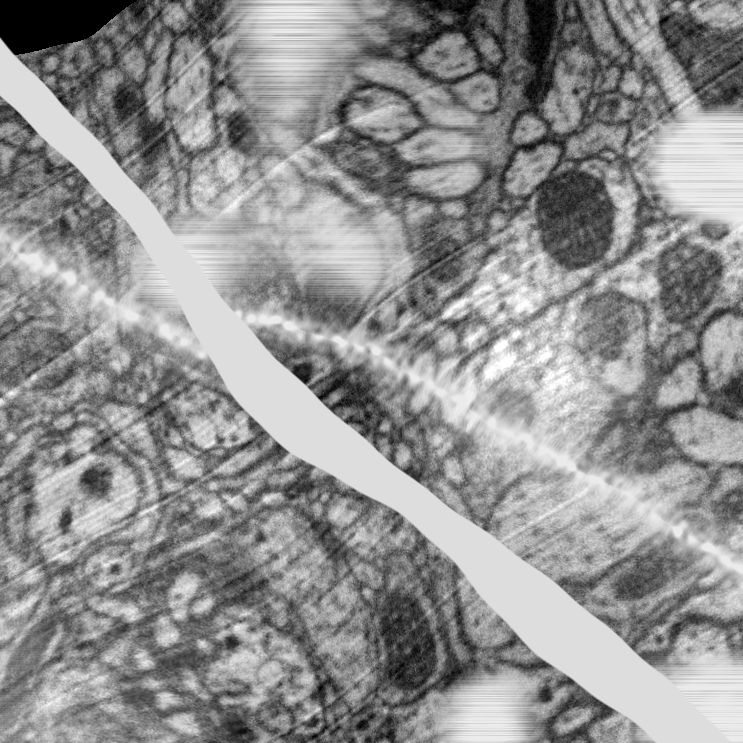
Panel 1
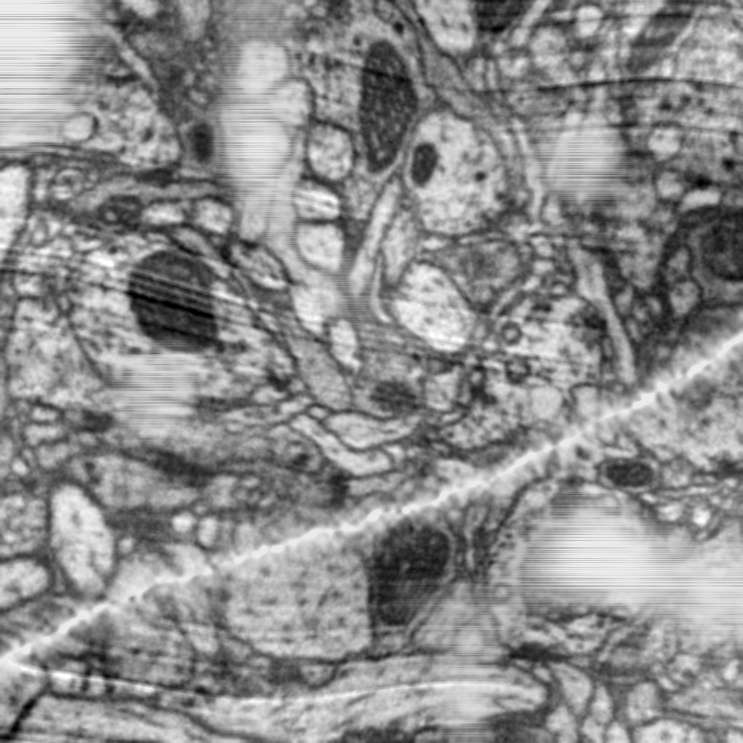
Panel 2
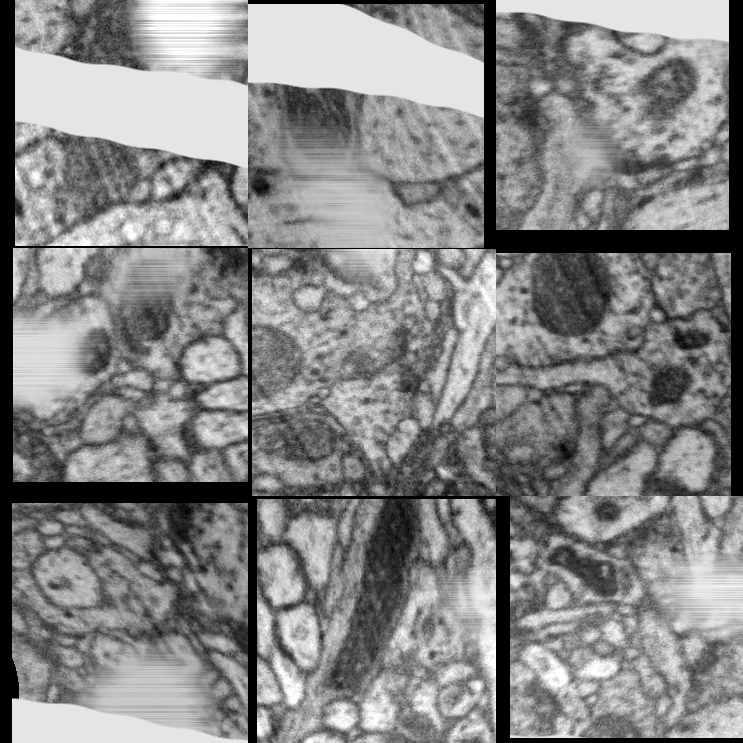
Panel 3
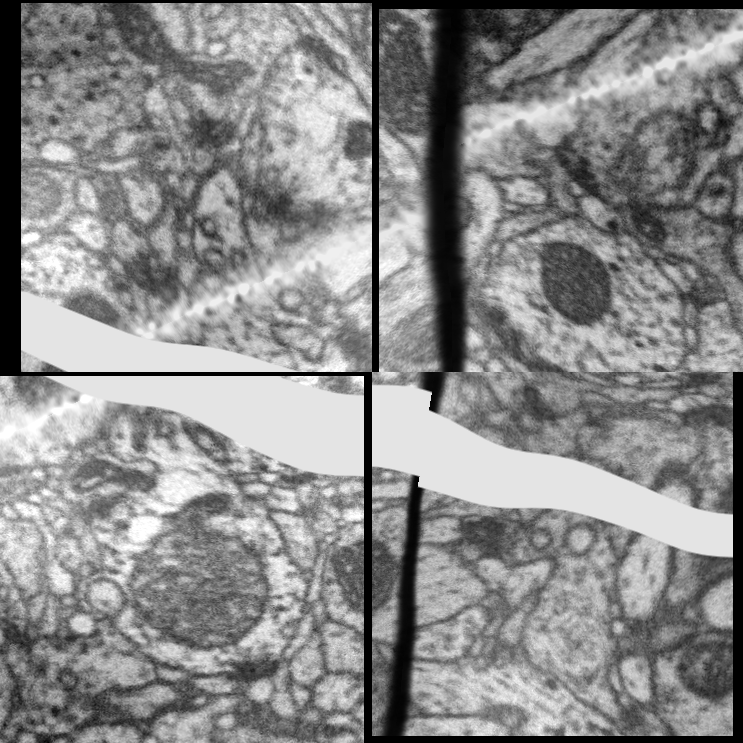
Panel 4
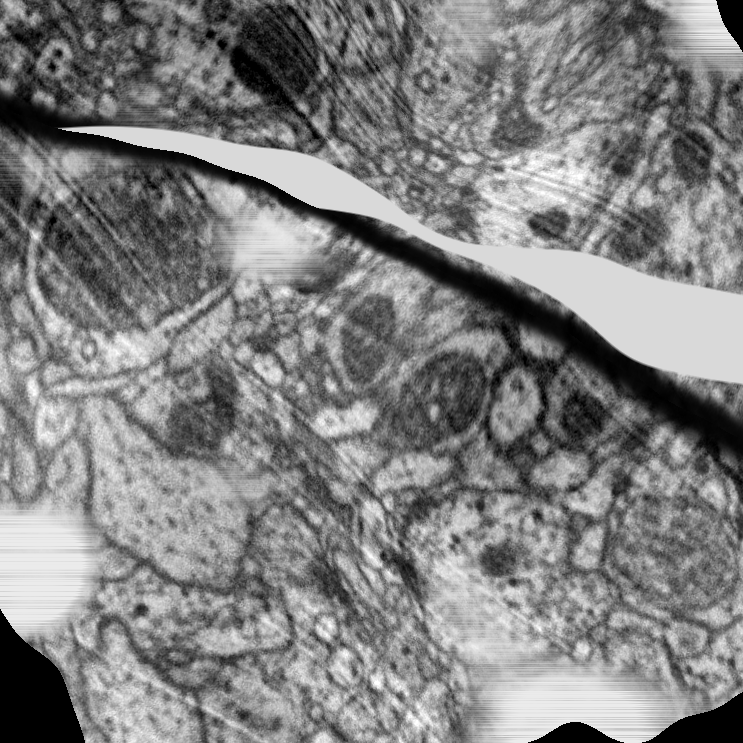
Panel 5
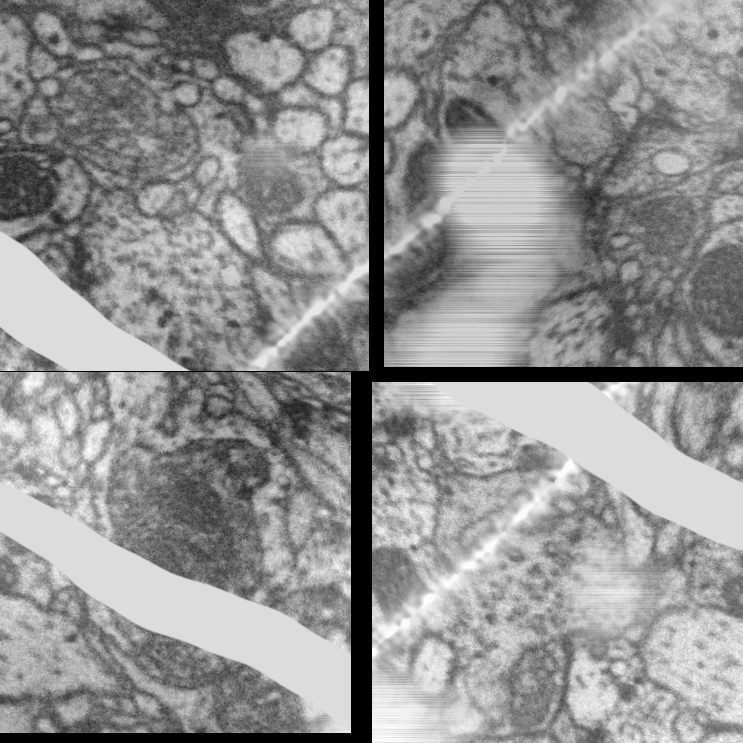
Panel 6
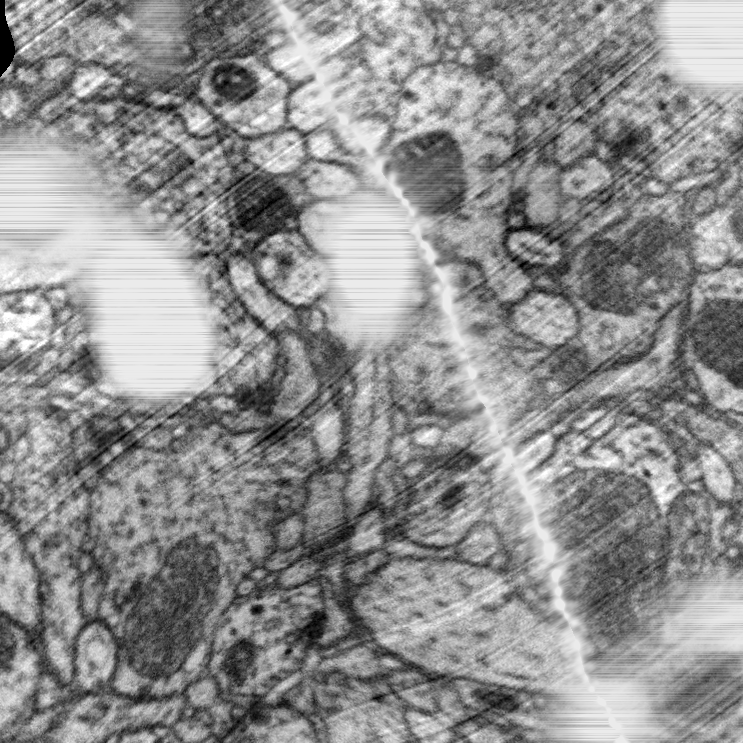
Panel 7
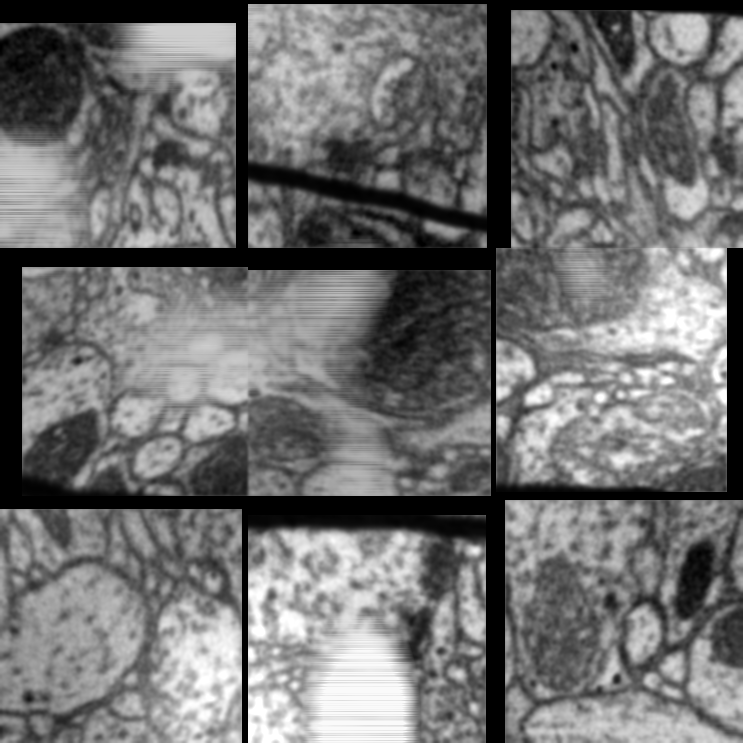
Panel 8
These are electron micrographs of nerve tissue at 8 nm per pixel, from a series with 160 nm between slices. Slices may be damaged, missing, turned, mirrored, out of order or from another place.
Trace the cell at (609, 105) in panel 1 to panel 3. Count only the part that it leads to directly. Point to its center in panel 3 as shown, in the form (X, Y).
(455, 700)

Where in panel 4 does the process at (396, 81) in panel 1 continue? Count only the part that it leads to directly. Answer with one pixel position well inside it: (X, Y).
(483, 195)

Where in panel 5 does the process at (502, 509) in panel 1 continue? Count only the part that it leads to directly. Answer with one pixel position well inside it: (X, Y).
(184, 516)

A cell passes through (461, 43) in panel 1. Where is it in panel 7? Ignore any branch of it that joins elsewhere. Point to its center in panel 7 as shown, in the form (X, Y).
(315, 104)

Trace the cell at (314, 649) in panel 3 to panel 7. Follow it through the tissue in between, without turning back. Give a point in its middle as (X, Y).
(281, 154)

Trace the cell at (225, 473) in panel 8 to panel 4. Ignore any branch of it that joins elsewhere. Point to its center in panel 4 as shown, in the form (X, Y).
(499, 159)

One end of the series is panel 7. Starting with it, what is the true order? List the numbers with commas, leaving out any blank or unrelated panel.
7, 8, 6, 5, 4, 2, 3, 1

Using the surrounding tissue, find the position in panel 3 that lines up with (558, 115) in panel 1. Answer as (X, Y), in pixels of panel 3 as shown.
(379, 702)

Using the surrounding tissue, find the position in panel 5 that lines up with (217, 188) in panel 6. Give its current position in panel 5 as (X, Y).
(582, 475)

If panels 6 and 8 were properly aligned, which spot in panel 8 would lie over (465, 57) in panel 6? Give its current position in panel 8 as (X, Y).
(83, 393)

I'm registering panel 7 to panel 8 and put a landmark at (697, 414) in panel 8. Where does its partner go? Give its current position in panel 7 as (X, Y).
(37, 121)

